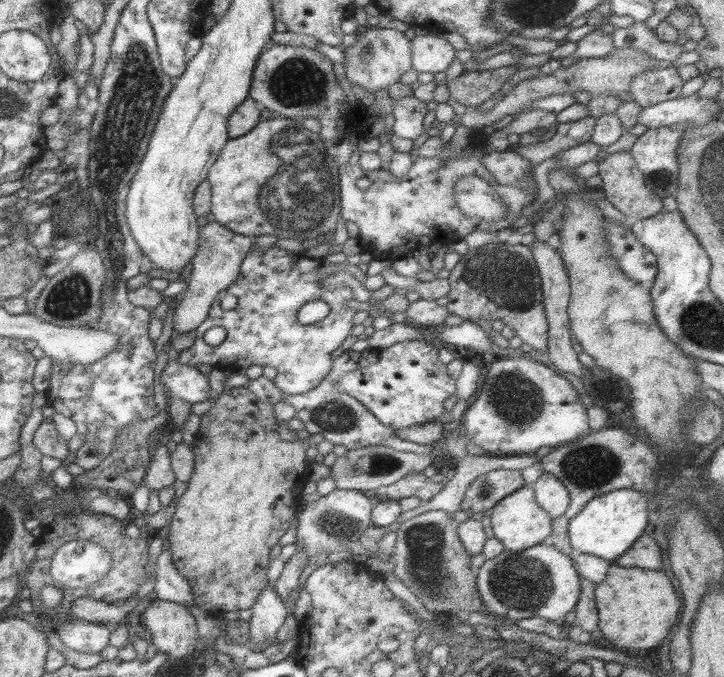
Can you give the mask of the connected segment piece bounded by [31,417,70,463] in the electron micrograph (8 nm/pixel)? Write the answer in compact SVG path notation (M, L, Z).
M44 418L35 431L33 441L31 442L43 456L59 458L65 463L70 460L68 443L56 430L56 425L51 418Z

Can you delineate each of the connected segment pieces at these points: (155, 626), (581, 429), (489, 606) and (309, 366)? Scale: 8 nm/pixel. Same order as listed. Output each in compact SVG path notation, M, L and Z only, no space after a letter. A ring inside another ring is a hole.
M156 599L144 612L143 622L146 631L151 635L151 644L158 651L169 654L170 658L185 660L199 650L196 620L185 605Z
M506 357L488 358L485 361L483 378L478 398L465 410L465 427L461 431L468 440L491 452L491 456L534 454L539 448L562 446L592 432L588 425L587 407L579 401L578 391L568 379L540 361L526 357L514 360Z
M548 541L536 544L536 546L524 551L520 550L520 552L510 552L510 550L504 549L502 554L496 556L496 558L486 559L484 565L477 570L476 586L488 615L496 614L515 622L526 618L539 617L562 625L566 620L566 615L575 610L581 594L580 576L574 561L560 552L558 548L550 546Z
M253 242L252 248L244 257L238 278L221 290L213 300L208 316L199 324L195 330L196 340L192 346L179 351L180 364L188 366L198 366L198 364L210 364L213 366L226 366L230 371L237 371L249 366L273 366L277 370L277 375L273 379L275 385L286 394L304 394L312 390L326 378L332 370L334 350L341 350L342 344L350 335L350 330L354 328L354 315L357 310L349 307L347 302L354 299L353 288L343 286L342 288L325 288L321 280L331 274L348 271L356 280L364 285L367 274L362 272L358 265L345 263L334 264L326 261L325 258L312 258L305 254L294 253L277 245L270 246L266 251L259 251L259 246ZM227 294L233 294L238 298L237 306L231 310L225 310L220 305L220 300ZM311 300L323 300L330 305L330 312L324 320L316 324L300 324L298 311L303 304ZM213 326L224 326L228 331L226 340L220 346L210 346L204 341L204 334Z

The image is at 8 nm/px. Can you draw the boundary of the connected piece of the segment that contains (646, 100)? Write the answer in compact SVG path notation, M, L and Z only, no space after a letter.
M676 67L646 71L632 79L630 92L642 108L680 97L684 82Z

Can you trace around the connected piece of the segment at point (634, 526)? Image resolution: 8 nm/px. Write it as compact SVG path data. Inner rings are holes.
M614 489L599 494L589 500L574 518L569 519L570 544L576 553L600 556L613 565L614 560L618 560L649 529L649 511L649 500L639 490Z

